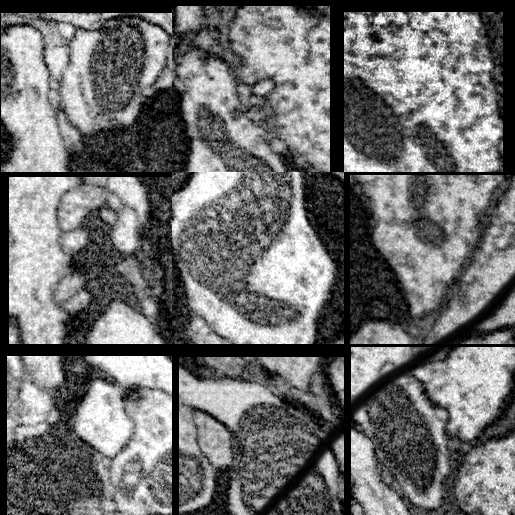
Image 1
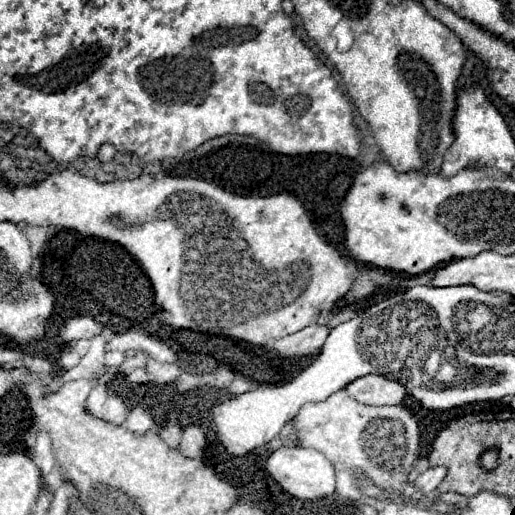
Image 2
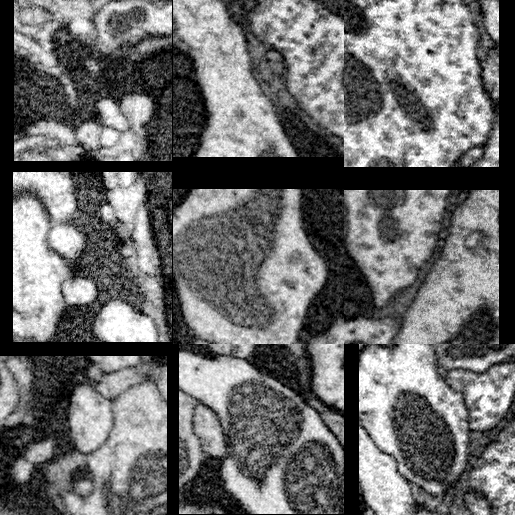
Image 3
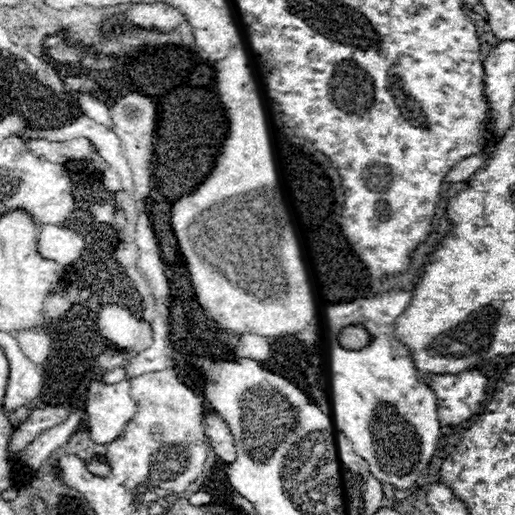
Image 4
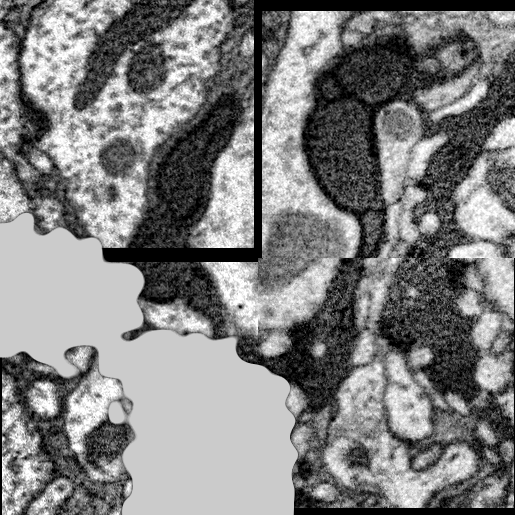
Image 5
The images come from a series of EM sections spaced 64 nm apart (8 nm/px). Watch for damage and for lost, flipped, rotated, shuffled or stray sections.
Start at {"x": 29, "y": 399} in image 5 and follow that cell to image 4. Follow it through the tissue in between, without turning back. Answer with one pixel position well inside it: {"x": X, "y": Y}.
{"x": 460, "y": 396}

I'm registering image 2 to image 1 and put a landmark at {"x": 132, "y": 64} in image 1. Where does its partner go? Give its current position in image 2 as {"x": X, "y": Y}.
{"x": 10, "y": 266}

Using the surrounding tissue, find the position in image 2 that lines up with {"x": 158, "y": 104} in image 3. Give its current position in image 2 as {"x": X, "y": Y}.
{"x": 78, "y": 286}

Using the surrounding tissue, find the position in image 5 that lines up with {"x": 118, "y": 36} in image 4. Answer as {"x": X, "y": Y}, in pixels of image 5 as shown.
{"x": 409, "y": 48}

